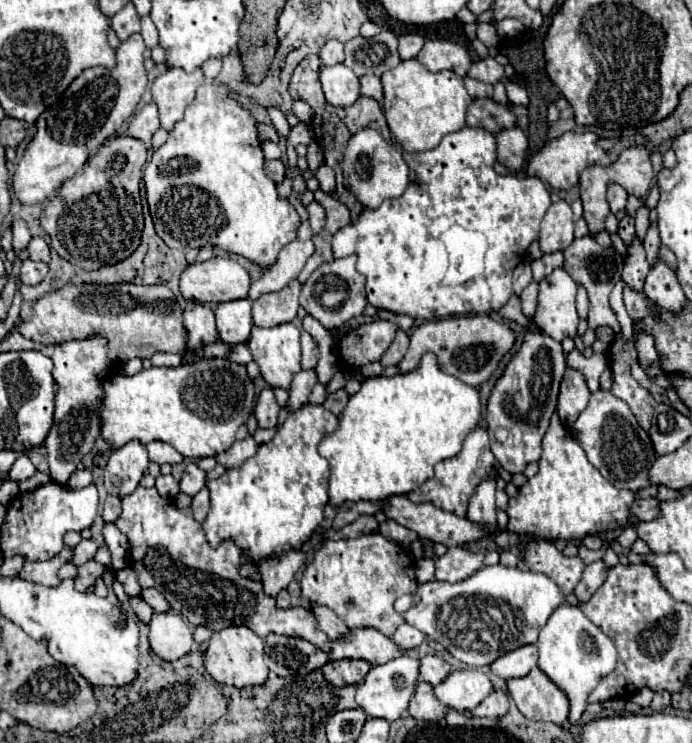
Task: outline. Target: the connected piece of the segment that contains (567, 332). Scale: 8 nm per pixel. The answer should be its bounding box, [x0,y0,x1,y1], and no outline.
[535,269,579,341]

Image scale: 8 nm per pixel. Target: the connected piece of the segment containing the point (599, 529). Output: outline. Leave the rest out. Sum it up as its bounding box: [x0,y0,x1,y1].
[509,413,637,541]

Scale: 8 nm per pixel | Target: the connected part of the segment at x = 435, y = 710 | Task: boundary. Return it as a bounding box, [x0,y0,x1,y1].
[407,681,449,721]

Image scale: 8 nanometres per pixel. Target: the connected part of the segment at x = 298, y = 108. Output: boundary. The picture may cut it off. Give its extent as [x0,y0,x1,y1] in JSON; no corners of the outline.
[293,101,313,123]

